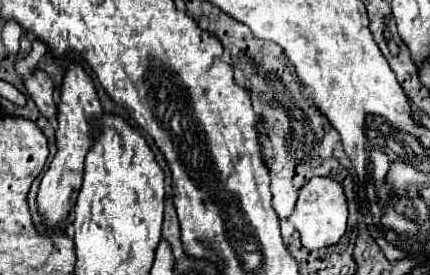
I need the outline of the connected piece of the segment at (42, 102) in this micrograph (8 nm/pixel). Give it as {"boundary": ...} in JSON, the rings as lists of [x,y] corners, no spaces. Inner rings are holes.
{"boundary":[[[36,68],[32,72],[32,76],[24,80],[24,86],[26,86],[28,94],[32,96],[32,100],[36,102],[38,110],[46,118],[56,116],[56,102],[54,102],[54,96],[52,96],[54,94],[54,82],[50,80],[50,76],[42,68]]]}

